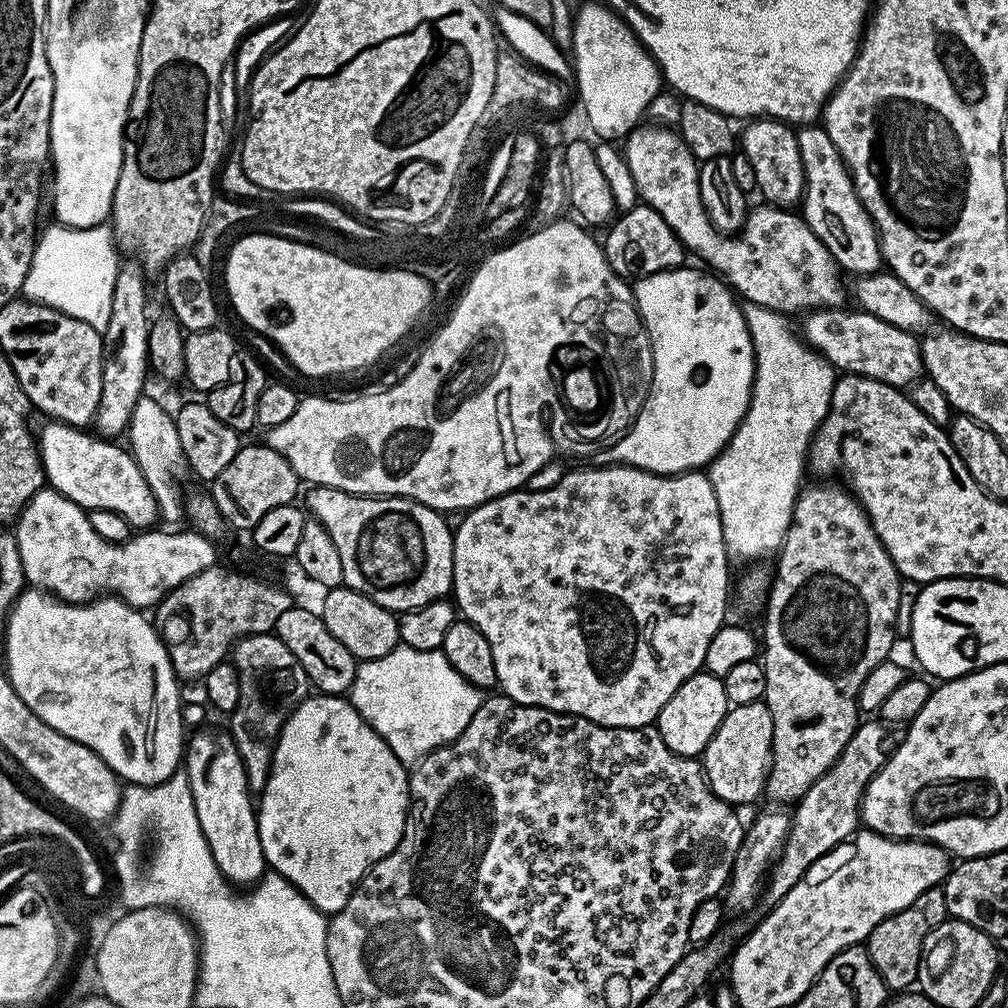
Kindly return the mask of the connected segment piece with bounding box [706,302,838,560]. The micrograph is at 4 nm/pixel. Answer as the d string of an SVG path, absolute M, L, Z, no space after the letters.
M749 302L743 305L743 310L756 359L752 397L738 430L712 461L706 475L718 498L718 514L722 518L722 534L729 557L756 560L759 556L771 557L788 536L792 511L802 487L800 475L806 472L808 443L830 410L830 398L834 394L838 369L810 347L797 329L796 332L792 329L788 321L791 319L785 313Z

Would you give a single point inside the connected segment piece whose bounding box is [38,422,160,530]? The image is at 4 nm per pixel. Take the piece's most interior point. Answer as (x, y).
(94, 473)

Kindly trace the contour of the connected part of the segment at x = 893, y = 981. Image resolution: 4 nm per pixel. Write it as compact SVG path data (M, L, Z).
M937 886L918 894L906 910L895 912L886 918L869 934L866 941L866 951L874 970L882 978L885 989L893 993L911 989L917 983L920 975L920 955L924 949L926 934L930 934L945 920L949 919L946 910L946 898L943 887Z

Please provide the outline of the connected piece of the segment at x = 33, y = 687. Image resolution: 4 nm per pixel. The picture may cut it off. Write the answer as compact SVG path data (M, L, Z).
M29 587L17 598L15 606L7 617L8 641L4 644L4 660L8 663L6 665L8 680L14 686L18 698L22 698L22 702L26 702L26 706L30 706L30 710L34 710L34 714L38 714L38 718L46 722L46 726L94 750L94 754L98 754L102 762L106 762L106 766L110 766L110 770L115 772L121 781L128 784L156 785L170 779L181 767L182 757L186 752L186 732L184 736L184 716L180 713L179 686L181 685L178 683L176 672L172 669L168 647L160 639L155 623L149 617L147 620L144 616L147 615L141 609L130 607L119 596L104 594L97 599L89 600L87 604L67 604L65 600L58 599L50 592Z

